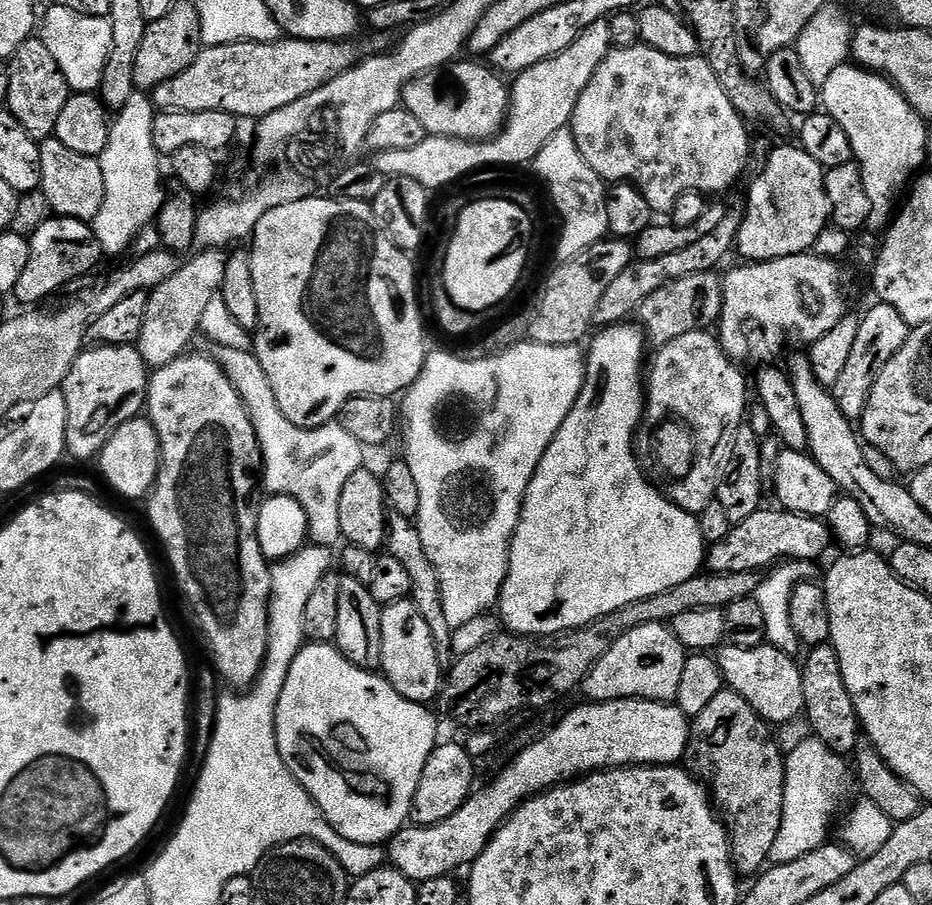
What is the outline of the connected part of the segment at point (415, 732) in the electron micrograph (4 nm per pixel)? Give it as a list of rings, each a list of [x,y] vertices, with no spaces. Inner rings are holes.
[[[308,642],[300,649],[290,666],[290,674],[286,678],[286,686],[282,690],[278,706],[276,707],[276,741],[278,742],[278,750],[290,770],[290,774],[294,774],[296,781],[311,794],[312,801],[320,808],[320,813],[330,822],[330,826],[334,826],[334,830],[338,834],[342,834],[342,838],[346,838],[355,844],[383,845],[391,841],[392,837],[409,823],[413,798],[416,796],[422,771],[425,770],[430,754],[439,743],[438,722],[430,711],[432,710],[427,705],[410,702],[409,699],[402,698],[398,694],[398,690],[394,690],[394,686],[389,684],[383,675],[367,668],[360,668],[357,664],[349,662],[340,653],[340,649],[331,643],[314,644]]]

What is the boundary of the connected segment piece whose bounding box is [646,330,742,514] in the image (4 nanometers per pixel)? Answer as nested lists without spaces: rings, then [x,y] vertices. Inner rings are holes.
[[[708,330],[682,334],[682,338],[674,338],[674,342],[659,345],[657,352],[660,353],[653,364],[651,361],[650,371],[646,376],[646,403],[651,406],[652,413],[672,413],[692,434],[696,453],[690,474],[670,492],[670,499],[672,503],[693,514],[700,513],[704,505],[713,500],[718,486],[724,482],[736,435],[742,427],[738,423],[736,394],[722,394],[720,378],[730,380],[732,359],[724,354],[724,350],[718,350],[719,344],[719,339]],[[688,350],[694,358],[688,358]],[[666,372],[704,372],[704,378],[654,378],[654,375],[660,376]]]

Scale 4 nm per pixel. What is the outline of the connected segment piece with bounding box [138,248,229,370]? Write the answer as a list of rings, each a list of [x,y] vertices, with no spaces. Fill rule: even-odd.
[[[210,248],[195,253],[192,258],[172,278],[148,292],[146,322],[142,322],[138,347],[149,369],[166,366],[189,351],[190,345],[200,332],[203,310],[222,286],[229,258],[227,251]]]

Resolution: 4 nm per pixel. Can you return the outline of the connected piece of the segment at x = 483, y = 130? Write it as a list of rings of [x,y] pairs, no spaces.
[[[456,62],[451,65],[450,73],[452,76],[444,76],[448,74],[429,74],[426,76],[417,76],[415,80],[411,80],[404,87],[404,94],[402,97],[403,107],[410,110],[410,114],[414,114],[414,118],[418,118],[418,122],[422,122],[422,126],[428,131],[429,136],[453,136],[454,138],[462,138],[463,140],[491,140],[501,128],[504,127],[505,119],[508,115],[508,101],[510,99],[510,88],[507,83],[503,84],[501,77],[497,75],[491,67],[485,66],[483,68],[480,64],[460,64]]]

